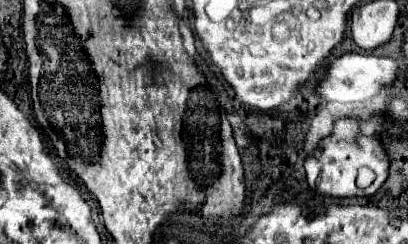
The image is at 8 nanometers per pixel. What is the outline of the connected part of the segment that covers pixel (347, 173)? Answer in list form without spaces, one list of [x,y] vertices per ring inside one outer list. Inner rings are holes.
[[[339,118],[335,122],[333,134],[323,138],[319,142],[319,148],[315,154],[305,162],[307,170],[307,184],[309,188],[319,194],[319,196],[331,196],[331,198],[353,198],[353,196],[369,196],[375,194],[377,188],[385,182],[387,178],[387,168],[389,168],[389,158],[379,142],[377,136],[367,138],[361,134],[361,120],[357,118]],[[361,166],[367,166],[375,172],[375,180],[367,188],[357,186],[357,172]]]

